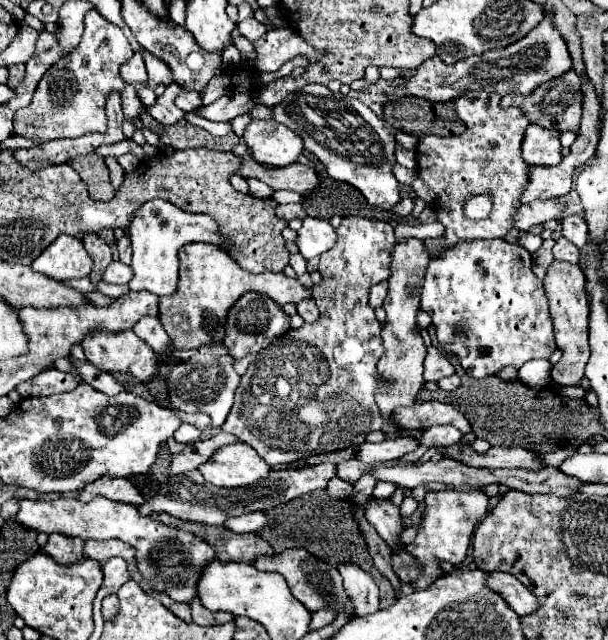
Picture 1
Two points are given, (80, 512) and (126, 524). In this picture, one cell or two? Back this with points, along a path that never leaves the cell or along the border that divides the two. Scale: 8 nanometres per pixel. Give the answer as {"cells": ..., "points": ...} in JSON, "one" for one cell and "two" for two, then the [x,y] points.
{"cells":"one","points":[[103,520]]}

